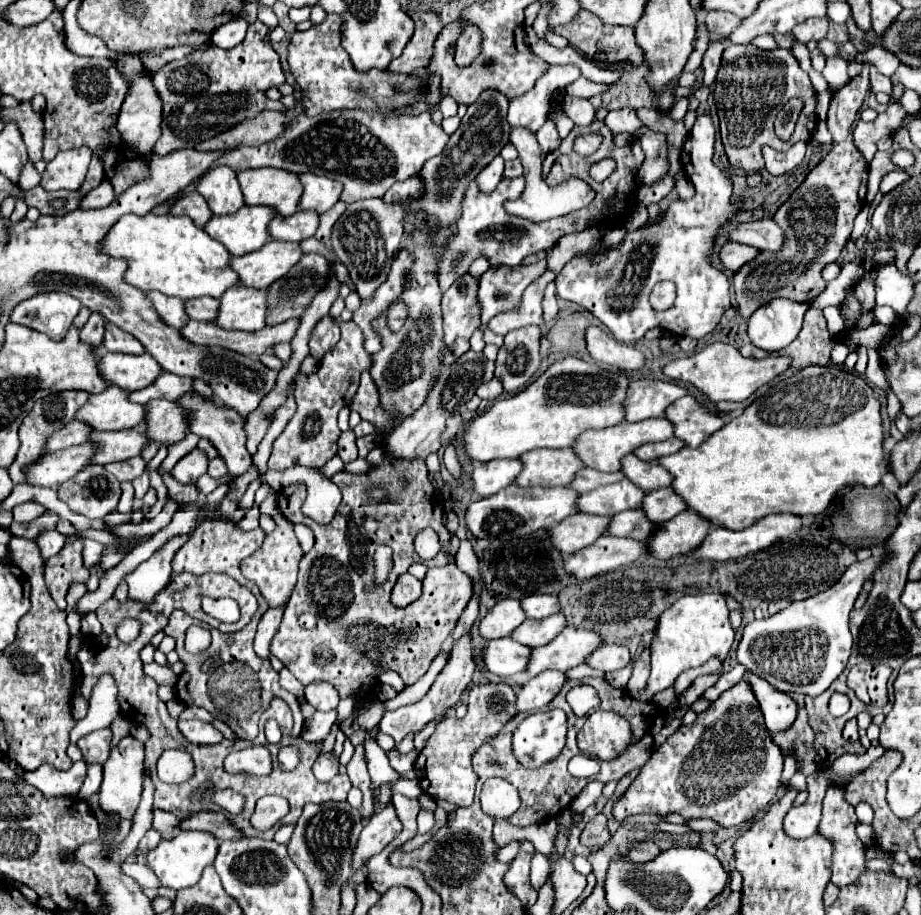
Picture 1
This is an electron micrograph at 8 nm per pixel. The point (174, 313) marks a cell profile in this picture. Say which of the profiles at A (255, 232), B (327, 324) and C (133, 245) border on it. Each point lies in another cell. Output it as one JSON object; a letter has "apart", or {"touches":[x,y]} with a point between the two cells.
{"A":"apart","B":"apart","C":{"touches":[166,294]}}

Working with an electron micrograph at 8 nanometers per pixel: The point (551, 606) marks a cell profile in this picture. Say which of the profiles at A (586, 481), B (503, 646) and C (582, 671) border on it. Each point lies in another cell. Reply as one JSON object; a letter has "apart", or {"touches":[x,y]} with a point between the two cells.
{"A":"apart","B":"apart","C":"apart"}

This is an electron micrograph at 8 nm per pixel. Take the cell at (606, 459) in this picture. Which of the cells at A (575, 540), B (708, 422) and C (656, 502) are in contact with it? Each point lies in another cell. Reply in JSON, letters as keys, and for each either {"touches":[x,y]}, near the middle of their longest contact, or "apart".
{"A":"apart","B":{"touches":[671,423]},"C":"apart"}

